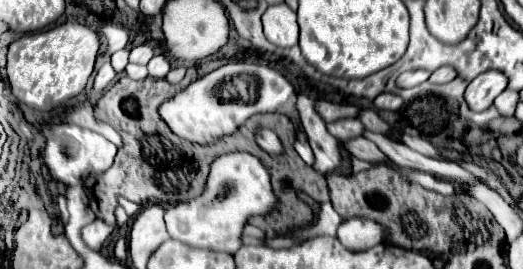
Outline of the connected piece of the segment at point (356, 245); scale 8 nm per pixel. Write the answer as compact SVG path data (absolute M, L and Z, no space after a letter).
M367 218L344 220L337 230L337 238L352 251L363 251L381 244L385 230Z

